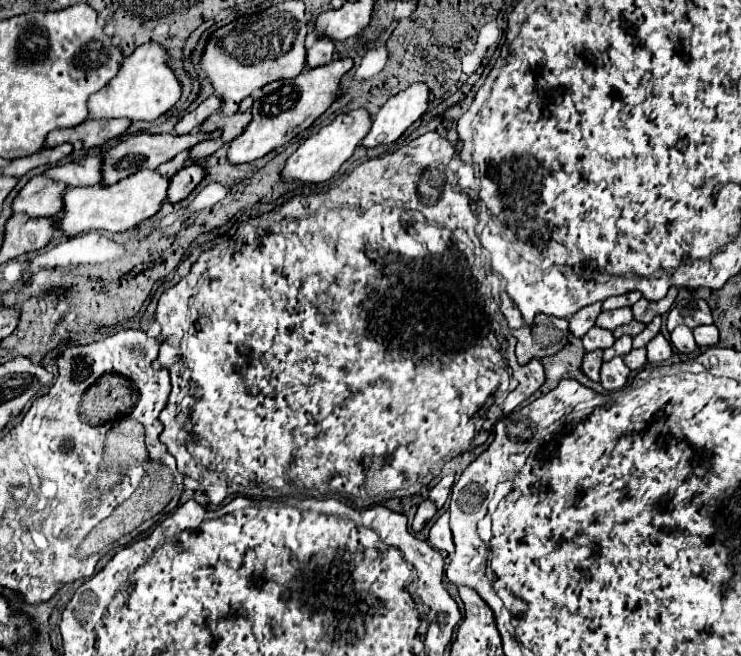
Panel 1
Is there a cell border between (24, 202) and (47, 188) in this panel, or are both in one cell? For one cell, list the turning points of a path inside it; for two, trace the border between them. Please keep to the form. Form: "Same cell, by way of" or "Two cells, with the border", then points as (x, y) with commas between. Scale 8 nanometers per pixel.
Same cell, by way of (26, 203)

